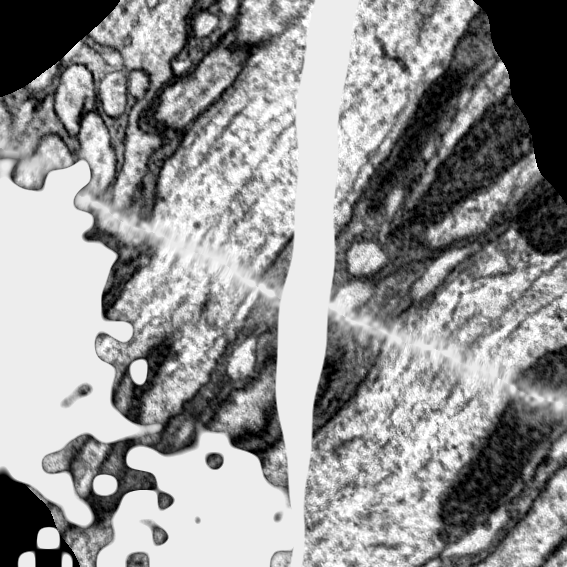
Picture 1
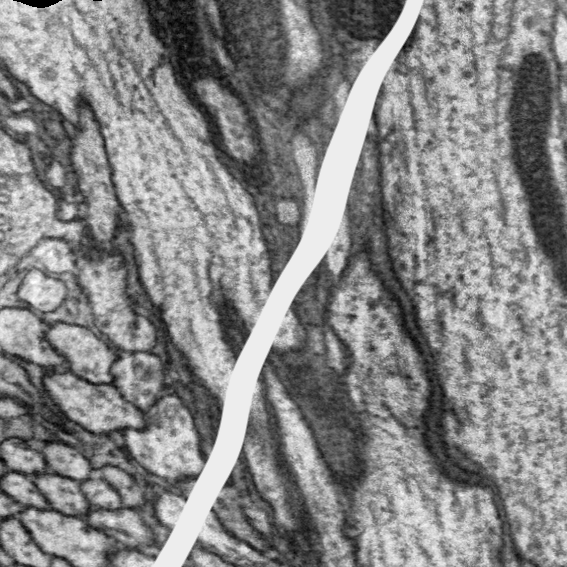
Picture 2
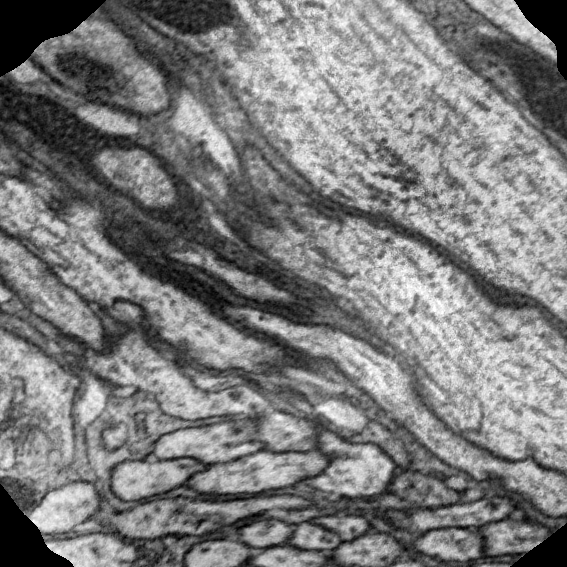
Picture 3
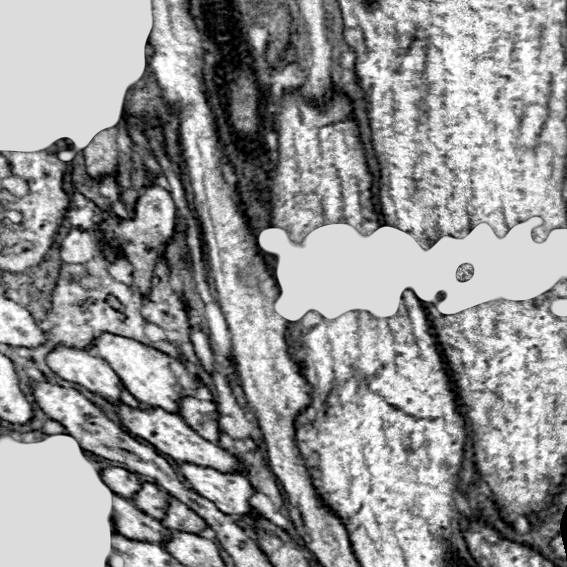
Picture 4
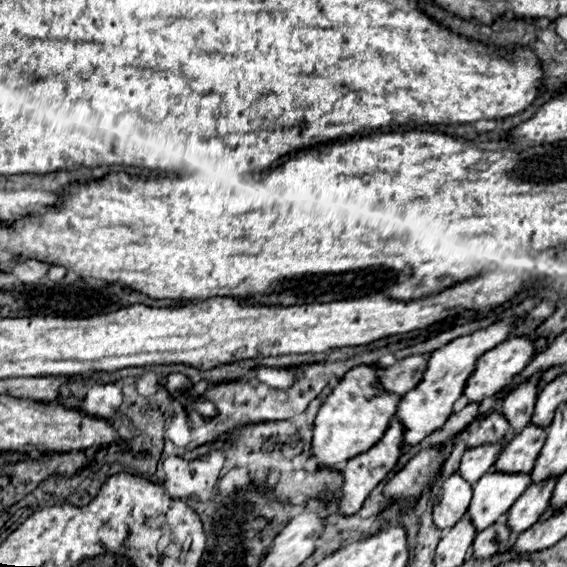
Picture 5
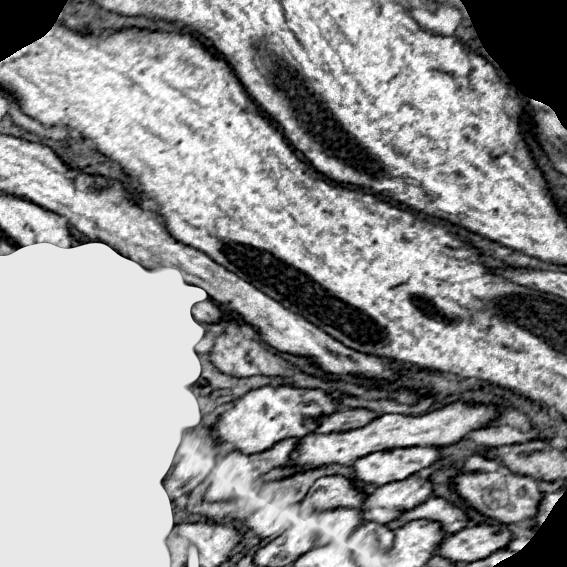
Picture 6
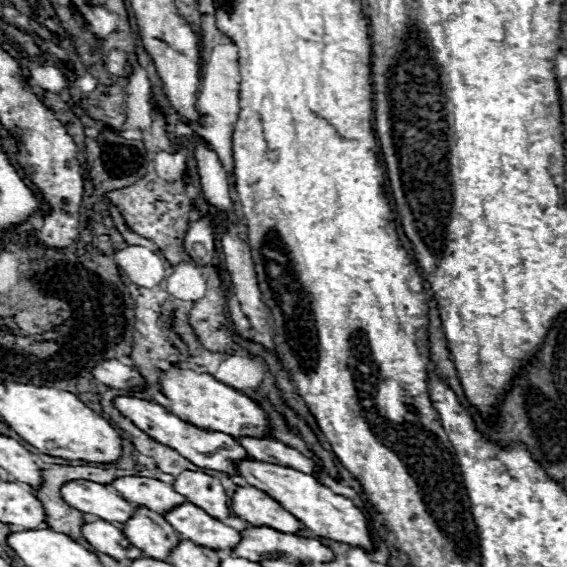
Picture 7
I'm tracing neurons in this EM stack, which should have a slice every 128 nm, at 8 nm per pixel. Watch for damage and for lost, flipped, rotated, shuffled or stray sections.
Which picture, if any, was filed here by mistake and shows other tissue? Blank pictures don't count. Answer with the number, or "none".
none

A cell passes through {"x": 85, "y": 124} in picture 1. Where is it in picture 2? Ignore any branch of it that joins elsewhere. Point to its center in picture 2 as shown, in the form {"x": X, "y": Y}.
{"x": 92, "y": 360}

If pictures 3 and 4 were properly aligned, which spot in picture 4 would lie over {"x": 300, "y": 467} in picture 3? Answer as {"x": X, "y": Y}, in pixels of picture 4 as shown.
{"x": 168, "y": 435}

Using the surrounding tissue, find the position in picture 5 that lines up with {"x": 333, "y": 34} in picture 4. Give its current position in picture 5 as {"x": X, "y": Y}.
{"x": 55, "y": 190}

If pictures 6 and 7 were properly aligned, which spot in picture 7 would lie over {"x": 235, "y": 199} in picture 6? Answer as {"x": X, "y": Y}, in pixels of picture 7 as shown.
{"x": 306, "y": 201}

